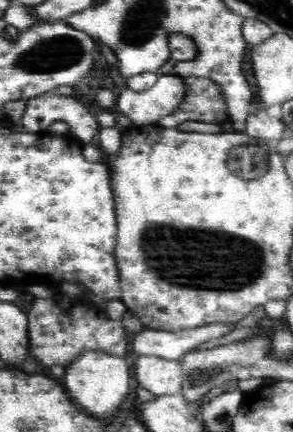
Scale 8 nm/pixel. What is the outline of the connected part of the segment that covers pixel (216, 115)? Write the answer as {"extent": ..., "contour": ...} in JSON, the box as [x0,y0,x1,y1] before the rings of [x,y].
{"extent":[159,76,230,128],"contour":[[[184,76],[185,95],[180,105],[170,114],[159,119],[159,123],[165,128],[176,128],[184,121],[202,121],[202,123],[216,123],[222,125],[230,120],[227,99],[224,99],[223,88],[214,80],[206,76]]]}

